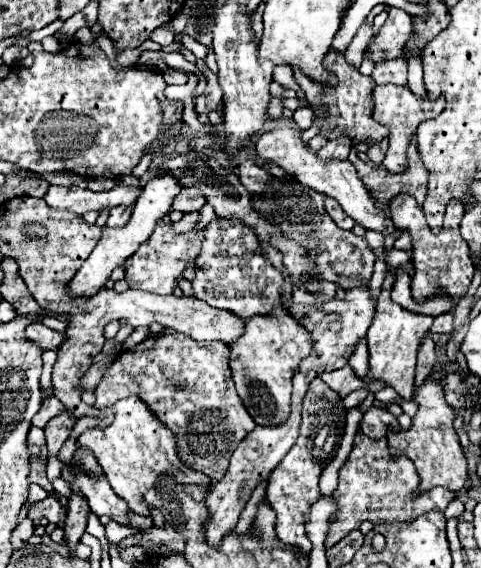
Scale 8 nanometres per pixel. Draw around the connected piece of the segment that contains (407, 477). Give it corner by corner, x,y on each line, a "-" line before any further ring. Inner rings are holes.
356,433
354,449
348,455
346,463
338,475
338,489
334,491
338,511
334,519
330,519
330,531
326,535
326,547
336,545
342,537
346,537
352,529
358,529
362,521
382,523
382,521
406,521
414,519
426,511
440,511
444,513
448,503
456,497
452,491
444,487
434,487
428,493
422,491
418,497
414,495
420,487
420,475
414,463
406,457
390,457
386,437
370,439
364,433

